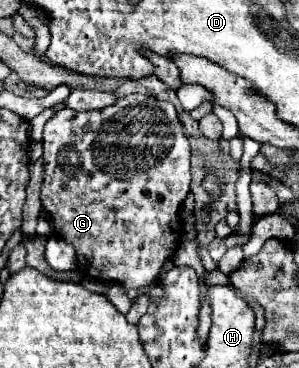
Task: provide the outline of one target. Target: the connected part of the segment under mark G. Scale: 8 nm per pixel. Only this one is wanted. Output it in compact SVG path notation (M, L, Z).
M129 94L117 100L117 104L107 106L103 110L93 110L93 112L75 112L75 110L59 110L53 114L53 118L45 124L43 130L43 184L41 184L41 204L43 210L51 216L53 230L59 238L65 242L73 244L75 254L77 254L77 270L83 276L89 276L93 280L103 280L103 282L121 282L121 288L125 294L129 290L143 290L159 280L159 274L165 266L165 262L171 262L175 258L177 246L179 246L179 230L181 230L181 218L179 210L189 194L189 184L191 184L191 170L189 170L189 140L183 132L181 122L177 120L177 110L171 102L161 102L155 96L149 94Z

